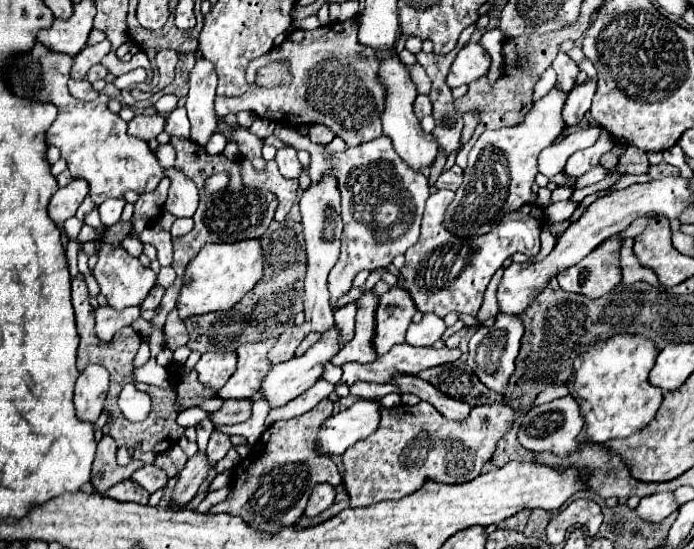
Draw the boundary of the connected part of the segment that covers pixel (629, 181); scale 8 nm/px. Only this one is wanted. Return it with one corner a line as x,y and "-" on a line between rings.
648,174
639,176
625,175
624,177
621,177
619,181
609,189
609,191
613,192
616,190
622,190
636,183
647,183
650,181
652,181
652,179
649,177

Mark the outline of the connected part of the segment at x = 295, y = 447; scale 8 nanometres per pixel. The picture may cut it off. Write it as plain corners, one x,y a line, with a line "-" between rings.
323,399
311,411
289,421
277,421
269,429
265,429
259,443
237,467
229,497
223,503
211,507
209,513
233,513
245,517
245,521
249,523
261,525
261,529
295,525
303,515
309,493
317,483
331,483
337,487
343,481
337,465
315,449
319,429
325,419
331,417
331,413
333,403
329,399

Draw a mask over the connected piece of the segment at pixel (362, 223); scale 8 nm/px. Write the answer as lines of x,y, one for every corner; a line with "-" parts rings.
277,125
275,135
295,149
307,149
311,153
309,177
313,183
319,181
321,173
331,167
335,169
341,189
341,215
345,223
341,235
341,255
329,273
329,303
331,307
337,307
337,299
349,293
351,281
359,271
387,267
397,255
403,255
417,243
425,201
429,197
429,181
423,173
409,169
409,165
397,157
389,137
385,135
331,157
325,155
321,145
311,143
309,137
299,135
293,127

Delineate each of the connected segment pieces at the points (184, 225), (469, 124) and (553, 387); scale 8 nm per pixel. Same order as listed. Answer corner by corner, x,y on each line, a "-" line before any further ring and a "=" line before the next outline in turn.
179,217
179,219
175,219
175,223
173,223
173,227
171,227
171,237
185,235
185,233
189,233
191,229
193,229
191,217
=
463,115
464,127
461,135
461,143
459,143
459,149
465,145
470,139
477,126
476,119
472,115
=
551,383
543,393
539,393
539,395
535,397
533,405
543,405
543,403
549,403
549,401
553,401
553,399
557,399
557,397
565,397
565,395
569,395
567,383

